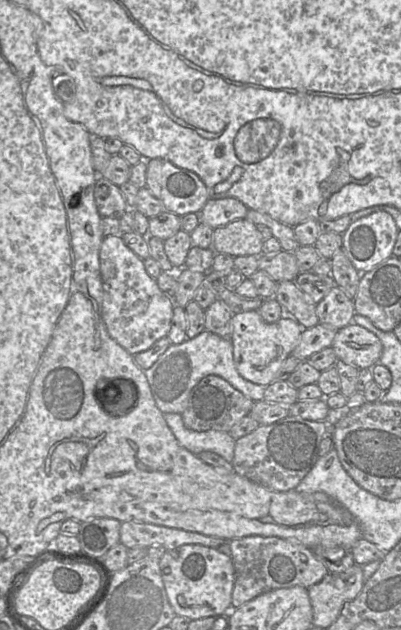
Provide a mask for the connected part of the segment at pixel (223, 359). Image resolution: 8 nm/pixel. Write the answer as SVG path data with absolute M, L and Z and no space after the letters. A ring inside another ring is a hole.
M203 330L196 337L173 344L144 371L158 409L163 413L182 414L189 405L193 388L206 376L217 375L228 381L254 402L264 399L265 387L244 379L236 369L230 338Z

